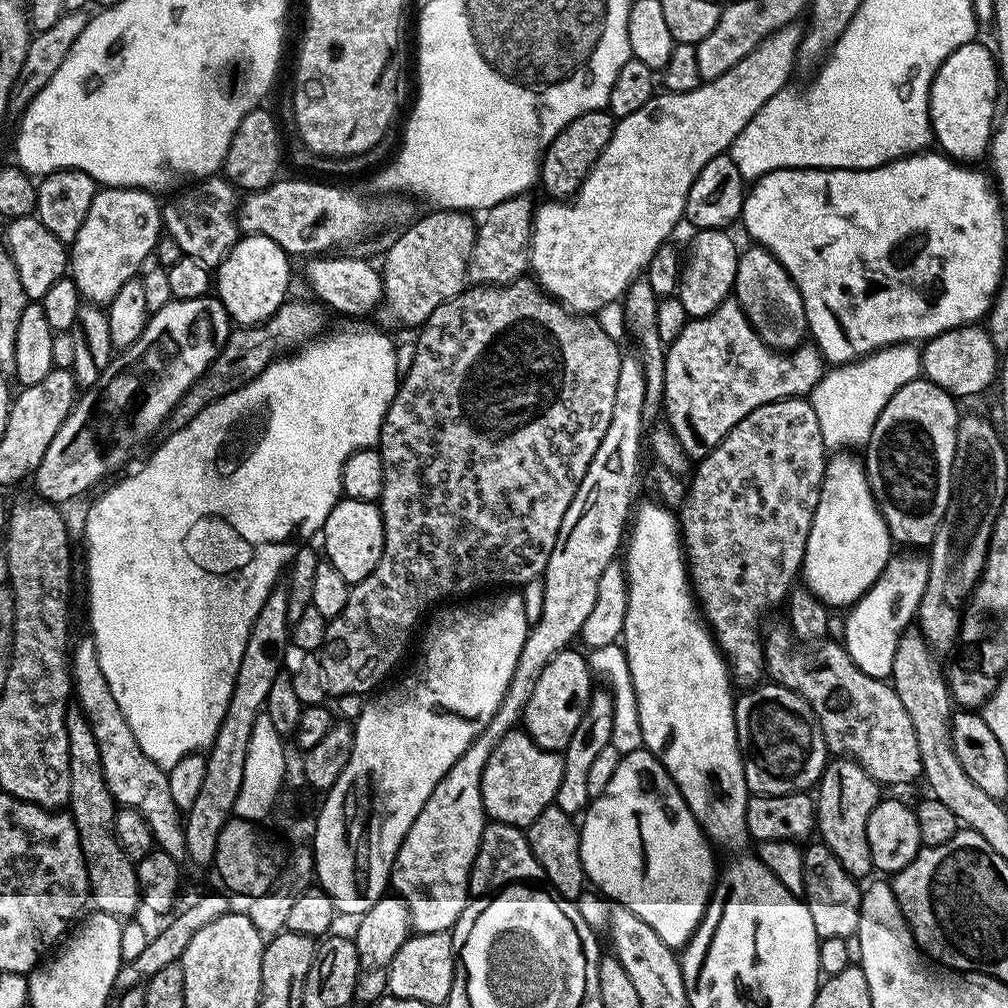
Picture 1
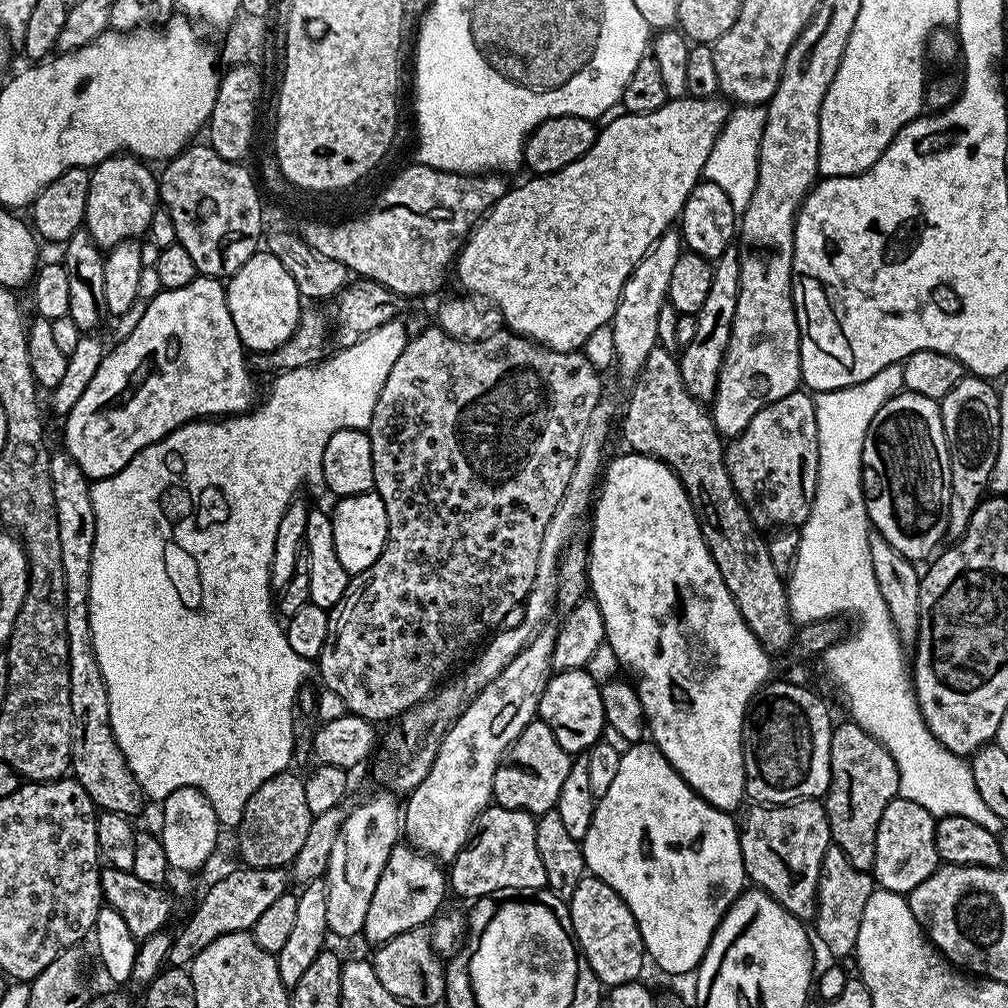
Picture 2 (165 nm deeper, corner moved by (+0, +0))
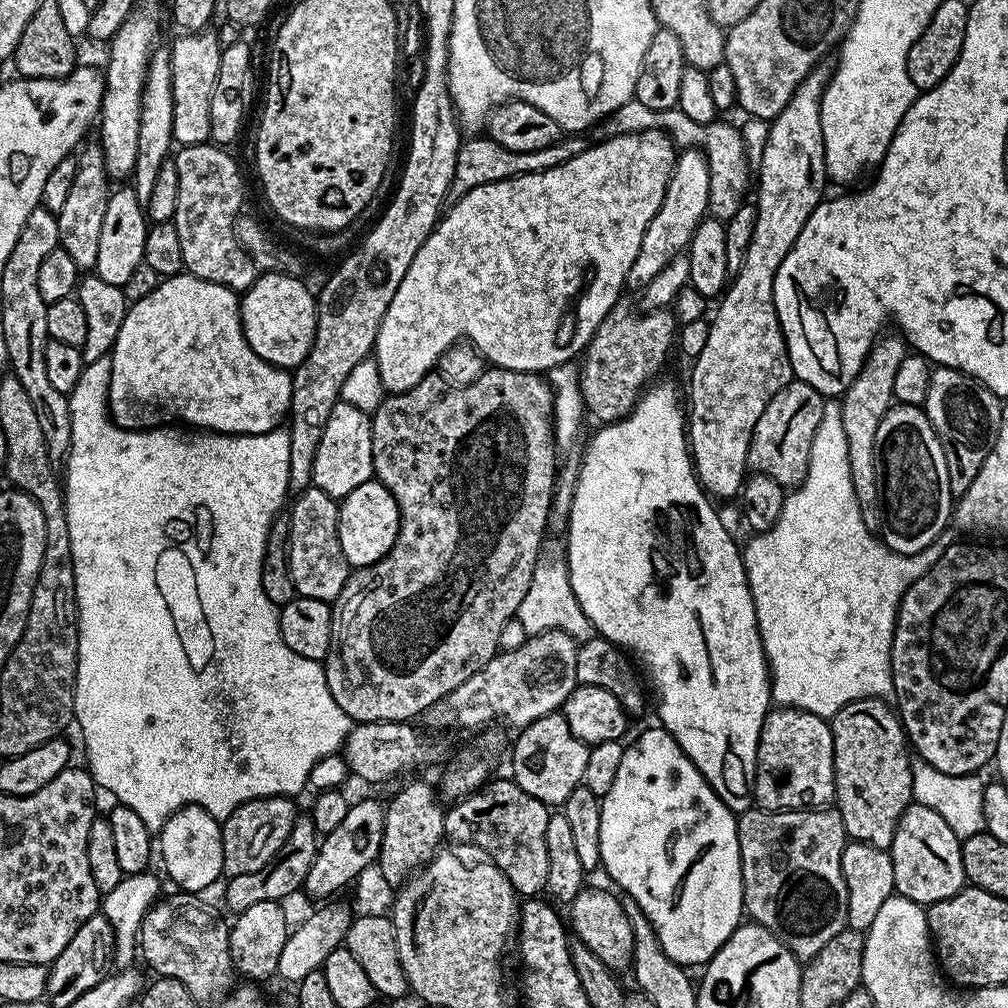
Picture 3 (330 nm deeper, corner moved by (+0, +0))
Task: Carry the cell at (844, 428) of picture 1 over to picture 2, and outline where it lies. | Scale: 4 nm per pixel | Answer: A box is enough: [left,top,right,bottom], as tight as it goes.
[786,363,1006,835]

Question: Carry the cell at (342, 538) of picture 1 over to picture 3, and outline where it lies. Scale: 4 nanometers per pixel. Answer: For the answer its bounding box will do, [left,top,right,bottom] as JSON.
[338,478,400,569]

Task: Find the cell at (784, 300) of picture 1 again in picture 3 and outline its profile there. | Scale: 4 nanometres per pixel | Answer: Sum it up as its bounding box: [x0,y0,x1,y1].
[686,58,833,498]

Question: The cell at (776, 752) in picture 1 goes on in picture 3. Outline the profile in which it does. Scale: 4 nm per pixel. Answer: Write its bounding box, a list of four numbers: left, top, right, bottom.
[755,707,835,812]

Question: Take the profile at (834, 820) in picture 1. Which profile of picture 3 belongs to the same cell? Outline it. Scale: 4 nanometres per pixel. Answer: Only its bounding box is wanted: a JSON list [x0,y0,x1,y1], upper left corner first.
[830,696,913,849]

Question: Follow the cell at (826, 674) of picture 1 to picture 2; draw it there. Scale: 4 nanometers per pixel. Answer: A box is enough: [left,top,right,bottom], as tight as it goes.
[620,346,794,653]

